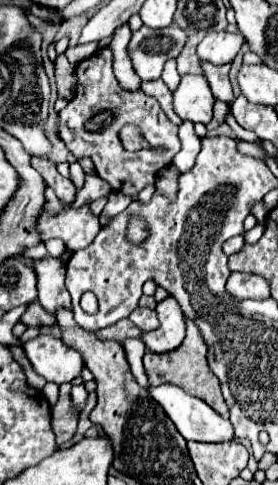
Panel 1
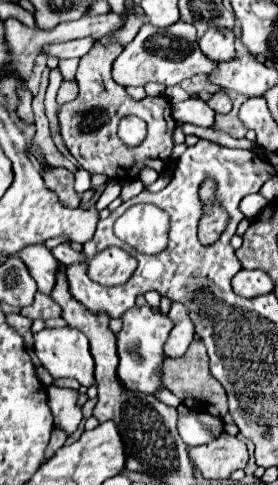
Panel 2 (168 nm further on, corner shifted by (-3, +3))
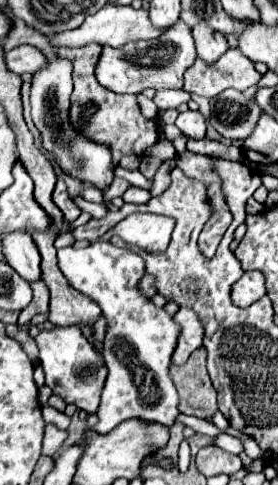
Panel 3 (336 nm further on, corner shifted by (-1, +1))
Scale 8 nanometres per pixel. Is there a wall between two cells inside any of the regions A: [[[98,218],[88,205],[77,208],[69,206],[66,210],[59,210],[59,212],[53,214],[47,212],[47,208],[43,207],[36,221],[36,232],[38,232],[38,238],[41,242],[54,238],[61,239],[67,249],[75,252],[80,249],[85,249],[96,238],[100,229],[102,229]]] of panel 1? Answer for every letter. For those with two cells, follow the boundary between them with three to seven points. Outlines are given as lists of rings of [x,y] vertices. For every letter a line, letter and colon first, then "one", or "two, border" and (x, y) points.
A: one

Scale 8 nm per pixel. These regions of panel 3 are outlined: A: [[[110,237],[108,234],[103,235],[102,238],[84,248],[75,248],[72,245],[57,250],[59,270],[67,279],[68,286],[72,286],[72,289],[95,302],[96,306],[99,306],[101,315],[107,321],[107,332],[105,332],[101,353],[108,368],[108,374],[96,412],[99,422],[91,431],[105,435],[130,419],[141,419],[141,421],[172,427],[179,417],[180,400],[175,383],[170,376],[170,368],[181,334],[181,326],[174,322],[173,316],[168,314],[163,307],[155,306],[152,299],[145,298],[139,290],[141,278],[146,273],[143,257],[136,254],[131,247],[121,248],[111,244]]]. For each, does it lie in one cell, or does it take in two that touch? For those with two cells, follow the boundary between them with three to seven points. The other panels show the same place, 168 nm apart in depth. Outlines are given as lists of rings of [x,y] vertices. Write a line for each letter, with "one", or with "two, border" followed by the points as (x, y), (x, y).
A: one

